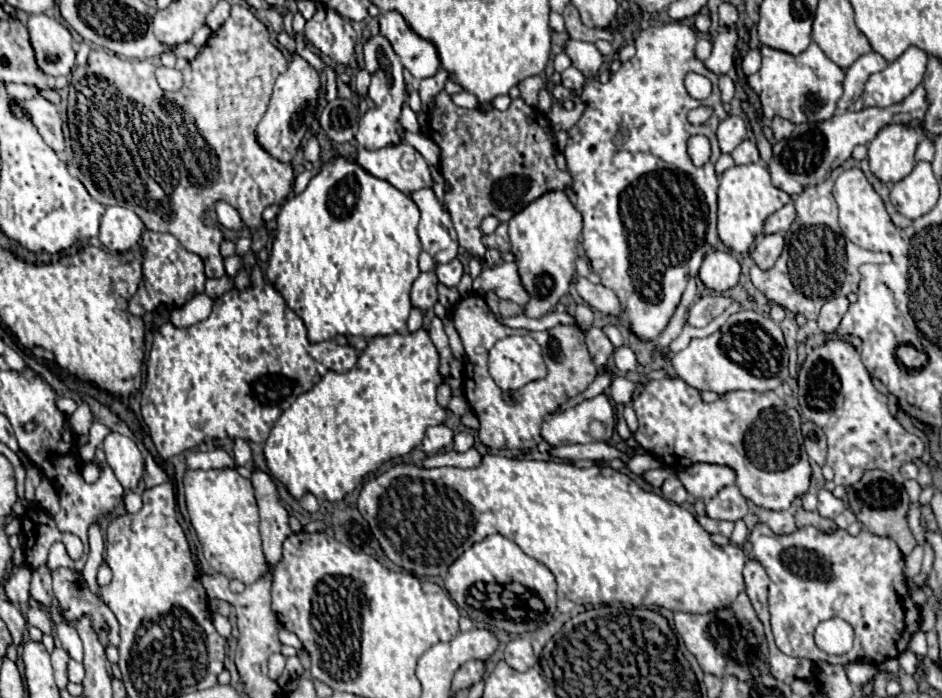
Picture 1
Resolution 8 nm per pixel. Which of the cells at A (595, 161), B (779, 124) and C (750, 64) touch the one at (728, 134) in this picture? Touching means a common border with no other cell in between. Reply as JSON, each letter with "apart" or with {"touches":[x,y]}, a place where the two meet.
{"A":{"touches":[716,134]},"B":"apart","C":"apart"}

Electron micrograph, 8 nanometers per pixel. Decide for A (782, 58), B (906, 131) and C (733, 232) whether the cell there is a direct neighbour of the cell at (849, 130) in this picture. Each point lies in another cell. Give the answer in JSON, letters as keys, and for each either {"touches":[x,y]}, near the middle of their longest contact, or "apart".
{"A":{"touches":[817,121]},"B":{"touches":[884,127]},"C":{"touches":[775,185]}}

